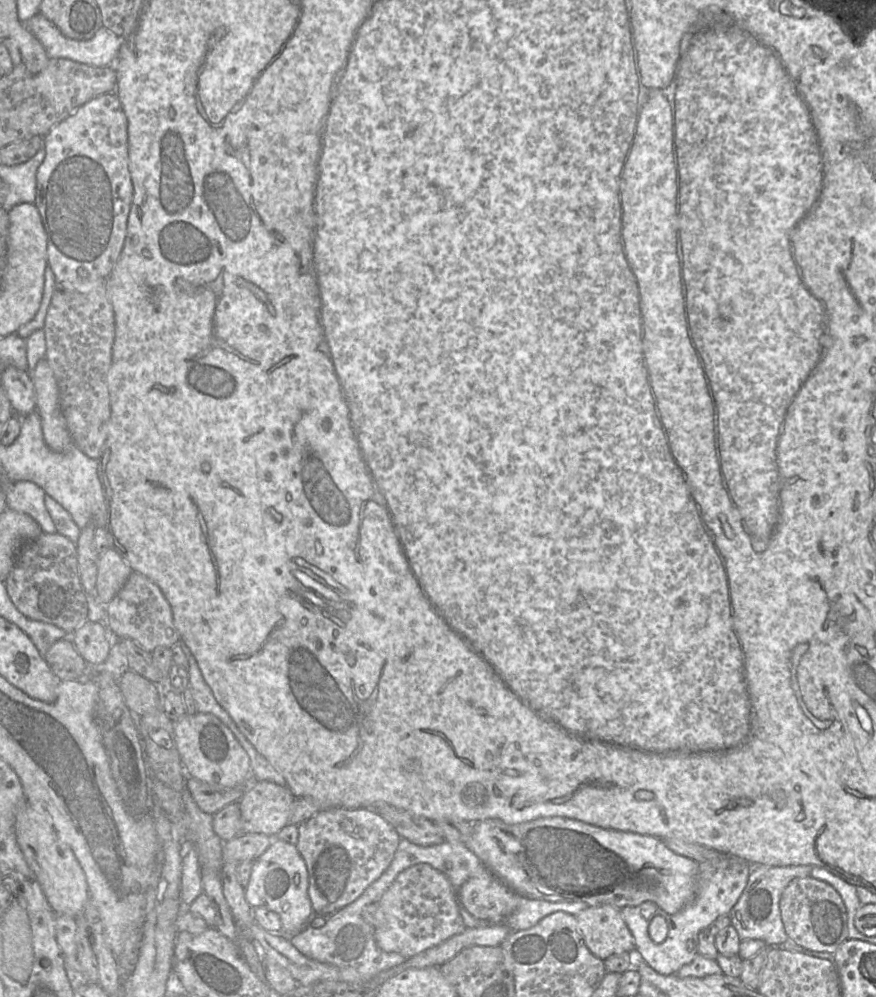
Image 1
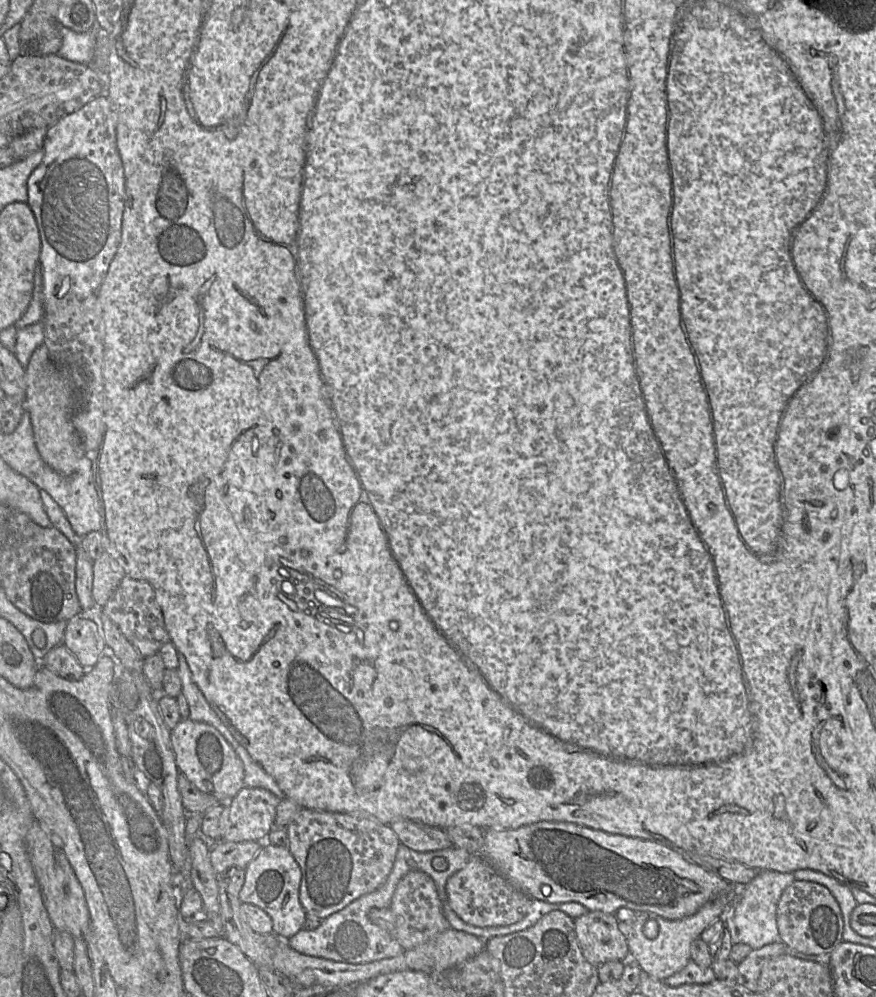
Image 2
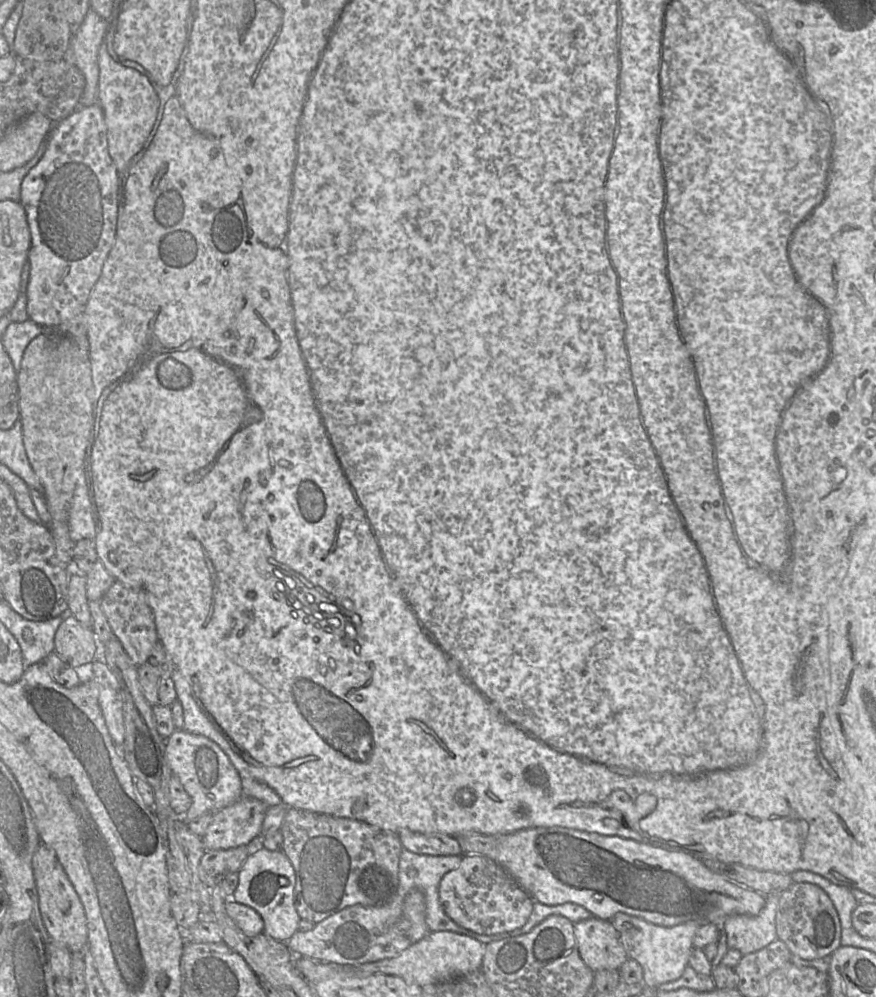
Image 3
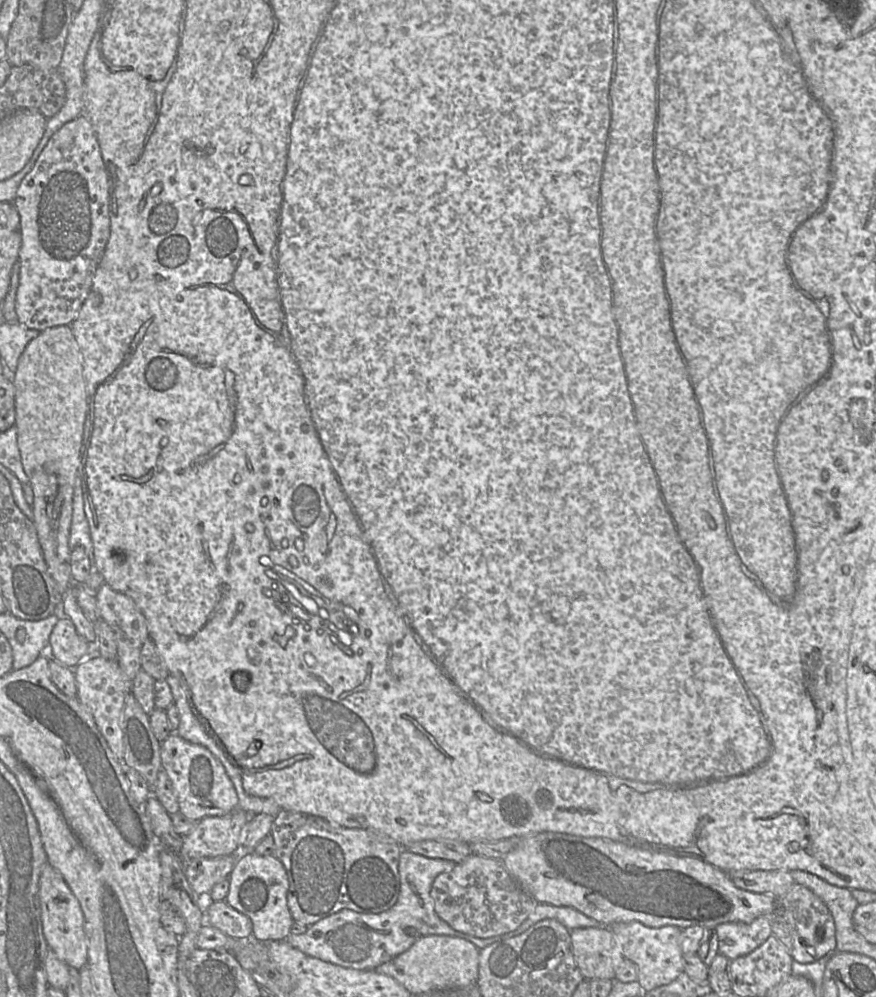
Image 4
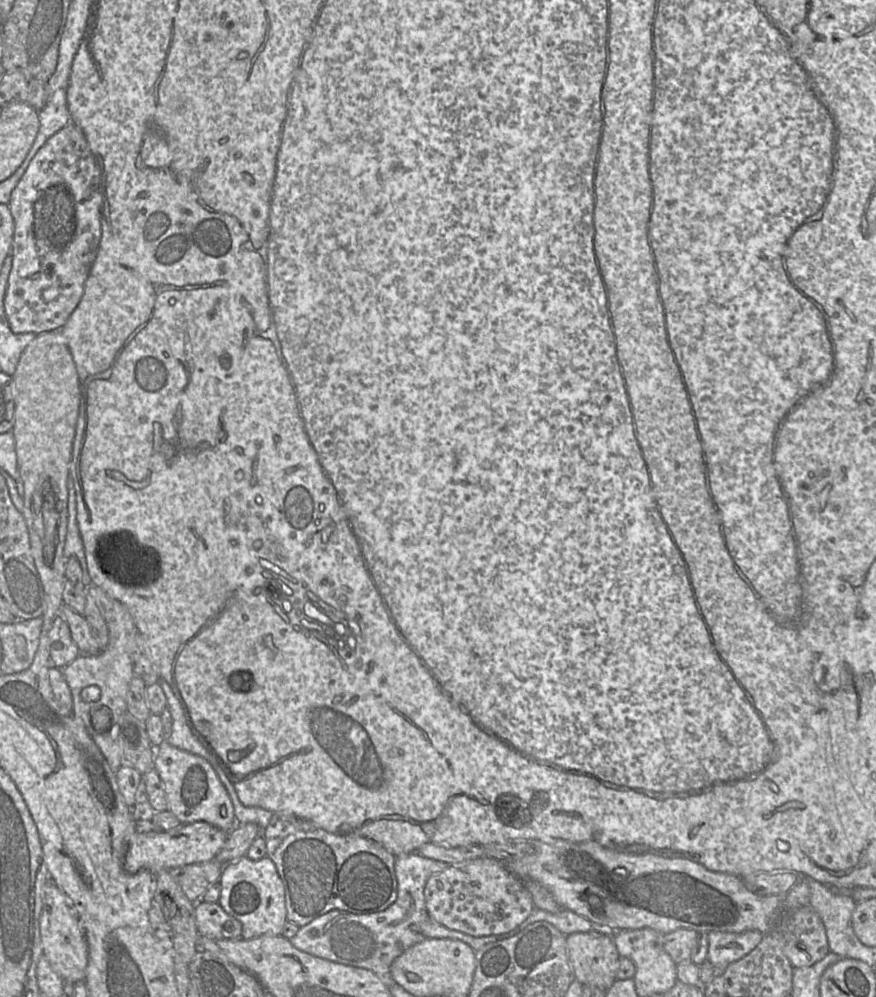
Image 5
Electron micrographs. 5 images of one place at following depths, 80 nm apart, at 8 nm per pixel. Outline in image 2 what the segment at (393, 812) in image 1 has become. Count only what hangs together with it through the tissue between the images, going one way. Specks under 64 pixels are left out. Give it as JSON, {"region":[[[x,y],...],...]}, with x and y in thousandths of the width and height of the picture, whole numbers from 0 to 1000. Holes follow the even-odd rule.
{"region":[[[466,821],[450,822],[444,828],[457,846],[476,855],[492,855],[517,849],[511,837],[503,830]]]}

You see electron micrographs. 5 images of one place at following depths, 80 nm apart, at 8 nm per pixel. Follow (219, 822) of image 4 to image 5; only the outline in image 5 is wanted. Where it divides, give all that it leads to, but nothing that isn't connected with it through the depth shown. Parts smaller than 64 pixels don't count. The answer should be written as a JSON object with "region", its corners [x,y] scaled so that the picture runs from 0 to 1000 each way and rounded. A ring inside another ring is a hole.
{"region":[[[235,824],[208,826],[193,834],[154,834],[150,839],[140,862],[140,871],[147,877],[169,873],[179,878],[185,873],[233,866],[243,863],[255,850],[261,834],[252,832]]]}

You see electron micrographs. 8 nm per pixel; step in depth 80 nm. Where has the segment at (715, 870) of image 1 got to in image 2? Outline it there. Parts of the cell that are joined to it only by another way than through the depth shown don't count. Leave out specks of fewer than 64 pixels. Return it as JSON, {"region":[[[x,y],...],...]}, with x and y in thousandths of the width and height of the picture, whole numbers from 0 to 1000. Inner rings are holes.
{"region":[[[832,896],[822,898],[800,910],[793,917],[772,924],[717,911],[707,911],[701,918],[705,923],[708,934],[716,942],[719,962],[725,964],[733,974],[743,981],[757,984],[783,970],[789,963],[790,946],[799,940],[811,926],[822,921],[831,906]],[[743,922],[752,928],[752,936],[748,942],[740,942],[734,935],[736,926]]]}

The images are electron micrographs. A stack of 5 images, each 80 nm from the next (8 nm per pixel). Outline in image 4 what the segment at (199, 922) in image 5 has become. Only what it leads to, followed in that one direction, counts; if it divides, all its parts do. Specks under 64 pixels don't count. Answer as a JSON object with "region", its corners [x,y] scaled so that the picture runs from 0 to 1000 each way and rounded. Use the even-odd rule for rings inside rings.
{"region":[[[257,903],[237,906],[233,913],[233,925],[263,940],[268,940],[268,935],[272,935],[272,941],[288,939],[287,923]]]}

